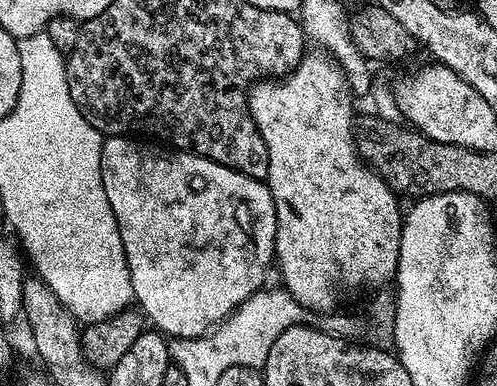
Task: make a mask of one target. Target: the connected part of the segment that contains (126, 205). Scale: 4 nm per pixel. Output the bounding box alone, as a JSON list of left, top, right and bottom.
[101,136,275,339]

